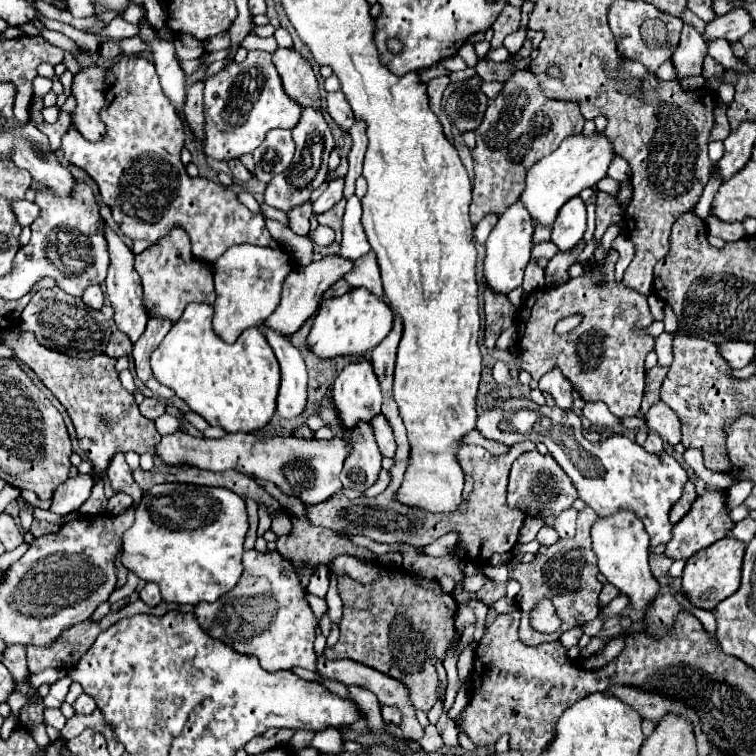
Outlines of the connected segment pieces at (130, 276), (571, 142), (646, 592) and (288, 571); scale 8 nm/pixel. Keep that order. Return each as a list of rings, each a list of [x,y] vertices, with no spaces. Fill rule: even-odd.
[[[105,226],[105,236],[107,236],[107,244],[109,244],[109,256],[111,256],[111,264],[109,264],[109,274],[105,278],[105,296],[109,300],[109,304],[113,306],[115,314],[113,320],[117,324],[117,328],[129,336],[129,340],[135,344],[139,340],[139,336],[145,332],[145,324],[149,318],[147,306],[143,304],[143,290],[141,290],[141,280],[139,274],[133,268],[133,260],[135,254],[123,244],[123,240]]]
[[[583,132],[567,136],[553,154],[541,158],[527,172],[527,186],[521,196],[521,202],[531,212],[533,220],[551,226],[559,208],[569,198],[579,196],[579,192],[585,188],[593,188],[601,178],[607,176],[607,168],[613,158],[615,158],[615,148],[603,132],[595,132],[591,136],[585,136]]]
[[[619,510],[613,516],[599,518],[591,526],[591,540],[593,540],[593,550],[599,560],[599,570],[601,574],[621,590],[621,594],[629,596],[629,602],[635,610],[645,612],[651,604],[651,600],[659,592],[659,584],[653,578],[649,570],[649,536],[643,528],[643,522],[631,512],[631,510]]]
[[[249,550],[243,554],[243,574],[233,590],[213,604],[199,602],[193,608],[199,626],[215,640],[231,646],[239,654],[255,656],[267,672],[293,670],[295,666],[314,672],[322,684],[342,698],[349,698],[347,686],[321,676],[316,670],[317,654],[313,650],[317,622],[299,584],[295,570],[279,552]]]

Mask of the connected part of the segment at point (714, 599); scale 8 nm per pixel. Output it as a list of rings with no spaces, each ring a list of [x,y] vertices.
[[[727,536],[703,552],[697,552],[687,560],[683,570],[683,594],[689,598],[689,602],[701,610],[713,610],[723,598],[737,592],[741,584],[741,562],[745,554],[745,544]]]

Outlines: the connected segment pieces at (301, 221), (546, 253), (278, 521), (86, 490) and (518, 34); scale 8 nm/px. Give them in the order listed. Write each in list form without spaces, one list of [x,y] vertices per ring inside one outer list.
[[[301,204],[297,208],[291,208],[287,212],[289,218],[289,228],[299,234],[299,236],[307,236],[307,228],[309,228],[309,218],[311,218],[311,206],[309,204]]]
[[[541,242],[533,244],[533,256],[531,258],[551,258],[559,252],[559,248],[553,242]]]
[[[279,514],[275,518],[272,518],[272,530],[278,536],[289,534],[292,530],[289,517],[285,514]]]
[[[89,474],[65,480],[55,490],[53,504],[49,510],[59,516],[67,516],[67,514],[79,510],[79,506],[91,496],[91,488],[93,488],[93,480]]]
[[[523,21],[521,27],[511,34],[509,34],[504,40],[504,47],[507,48],[510,55],[515,55],[523,46],[523,42],[526,37],[526,28],[528,27],[527,21]]]

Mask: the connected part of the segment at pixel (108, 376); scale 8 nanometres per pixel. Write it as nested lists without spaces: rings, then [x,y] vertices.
[[[3,332],[3,342],[13,348],[15,356],[25,362],[39,380],[55,394],[55,398],[65,406],[73,426],[77,430],[79,448],[87,454],[93,474],[103,476],[111,458],[117,452],[137,452],[137,454],[153,454],[155,442],[161,440],[161,434],[155,430],[155,424],[141,416],[133,394],[123,390],[115,370],[115,358],[107,354],[97,354],[89,360],[71,358],[41,346],[31,332],[21,332],[19,340],[15,340],[15,332]]]

